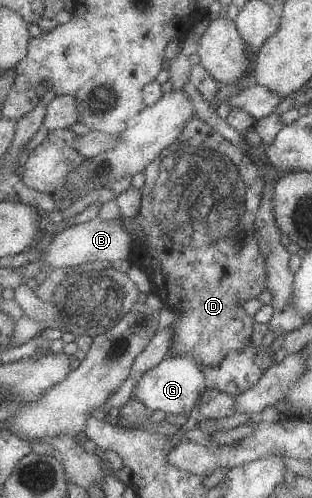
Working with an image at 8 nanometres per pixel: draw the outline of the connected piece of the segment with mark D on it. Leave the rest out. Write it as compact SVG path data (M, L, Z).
M193 117L185 125L180 133L179 139L176 139L169 147L163 151L144 169L146 182L141 188L142 202L139 210L139 216L136 219L127 220L121 217L126 228L134 237L134 248L132 249L131 263L137 263L143 271L146 272L152 282L152 291L159 296L163 303L169 306L178 314L177 320L171 325L175 333L172 339L172 353L193 354L201 359L204 366L216 366L223 361L227 354L232 351L244 350L251 343L251 334L253 333L253 316L250 316L239 301L257 298L264 289L268 287L266 261L258 246L258 231L256 228L257 211L259 209L262 193L264 192L264 179L260 167L253 161L251 155L243 148L236 146L229 139L225 139L218 131L215 131L207 122L200 118Z

